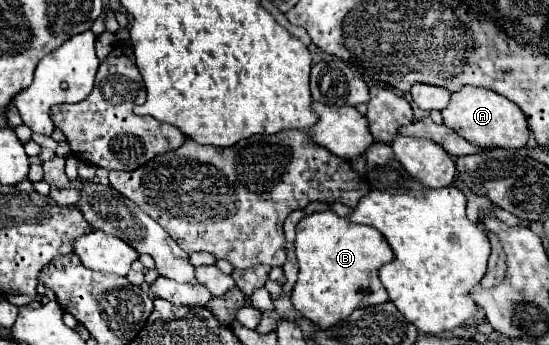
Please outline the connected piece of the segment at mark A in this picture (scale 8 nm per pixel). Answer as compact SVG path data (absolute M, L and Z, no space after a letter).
M462 87L462 91L452 93L452 99L448 107L442 111L444 125L454 129L462 139L468 139L470 143L478 147L504 147L504 149L522 149L528 143L528 123L524 113L520 113L520 107L506 97L480 89L480 87Z

